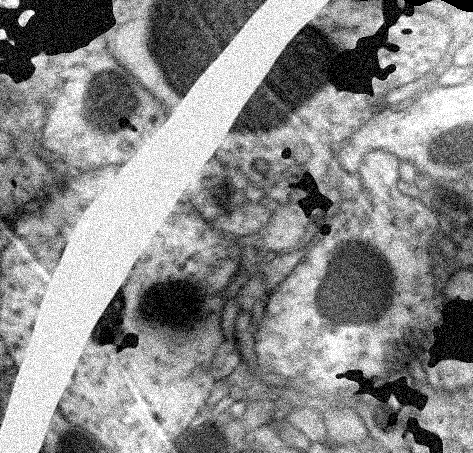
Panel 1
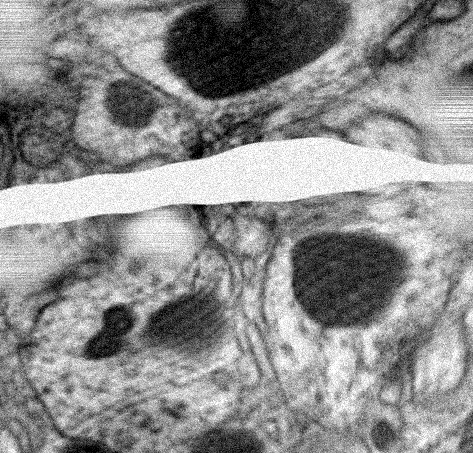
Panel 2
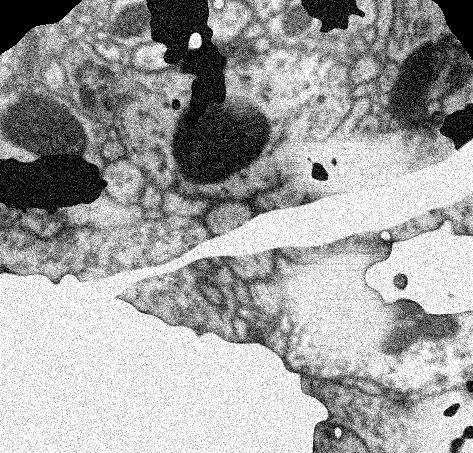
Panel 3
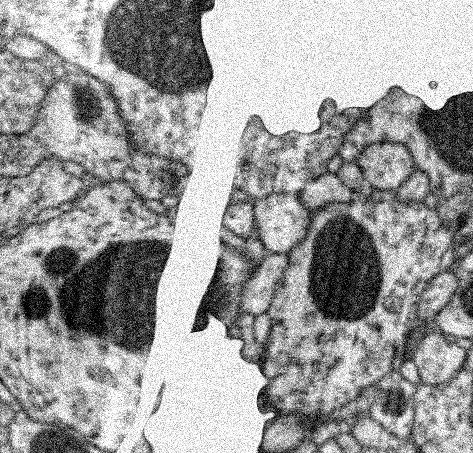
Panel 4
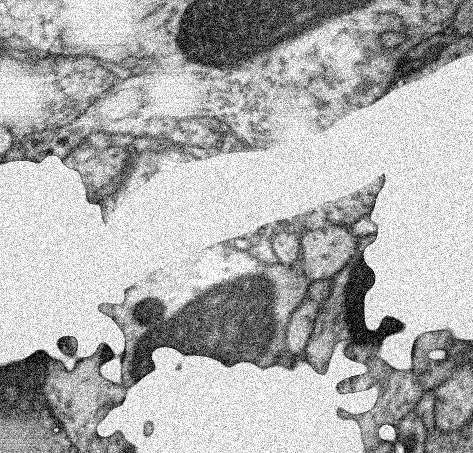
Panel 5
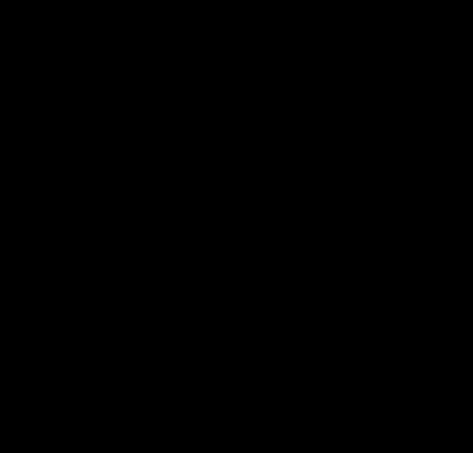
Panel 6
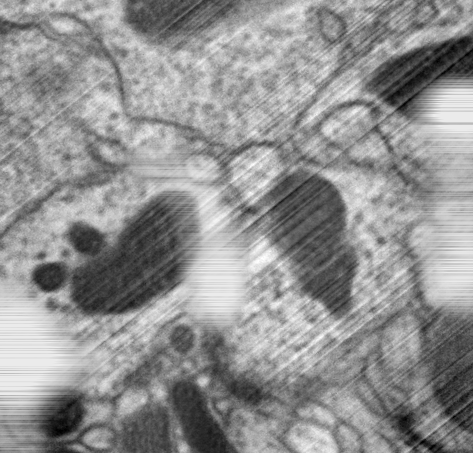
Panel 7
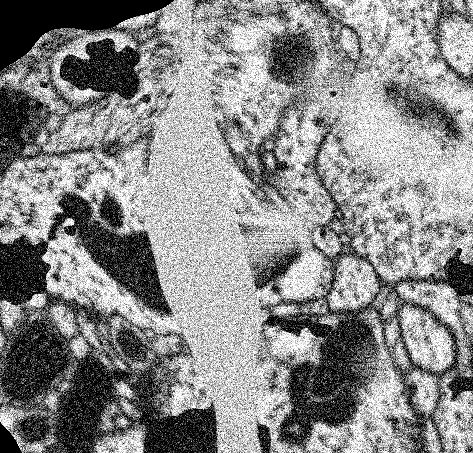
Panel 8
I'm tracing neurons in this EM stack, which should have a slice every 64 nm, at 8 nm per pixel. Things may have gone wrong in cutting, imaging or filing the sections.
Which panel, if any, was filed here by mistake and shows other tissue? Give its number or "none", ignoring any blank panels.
none

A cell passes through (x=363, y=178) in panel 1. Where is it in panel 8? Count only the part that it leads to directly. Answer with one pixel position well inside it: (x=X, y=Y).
(x=421, y=338)

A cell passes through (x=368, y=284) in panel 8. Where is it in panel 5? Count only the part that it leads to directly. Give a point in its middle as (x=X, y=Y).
(x=326, y=249)

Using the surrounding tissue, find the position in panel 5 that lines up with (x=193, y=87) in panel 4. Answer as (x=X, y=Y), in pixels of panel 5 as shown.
(x=242, y=68)

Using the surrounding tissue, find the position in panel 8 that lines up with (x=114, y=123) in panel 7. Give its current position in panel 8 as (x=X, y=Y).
(x=292, y=154)

